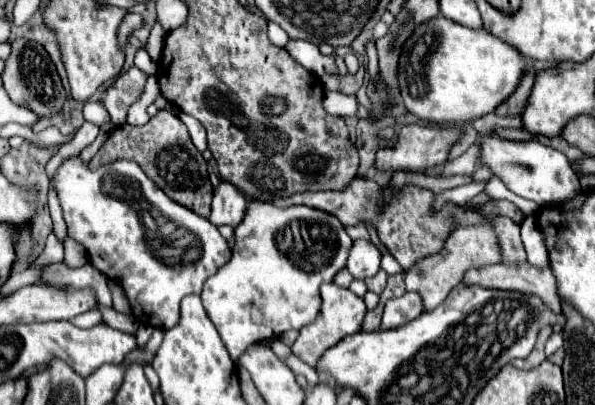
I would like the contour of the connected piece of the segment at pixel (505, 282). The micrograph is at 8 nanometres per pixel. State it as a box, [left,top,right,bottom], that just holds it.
[465,263,561,313]

